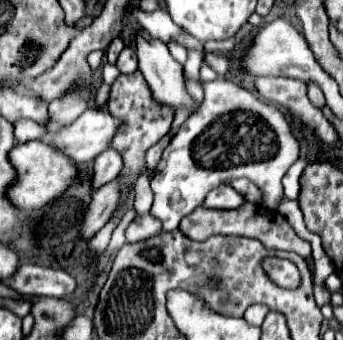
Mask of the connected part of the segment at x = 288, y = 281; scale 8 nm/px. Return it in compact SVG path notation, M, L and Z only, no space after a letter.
M263 258L261 260L261 268L265 270L265 274L269 276L271 282L279 284L281 288L299 288L301 284L301 276L299 276L299 270L293 262L289 260L281 260L281 258Z

